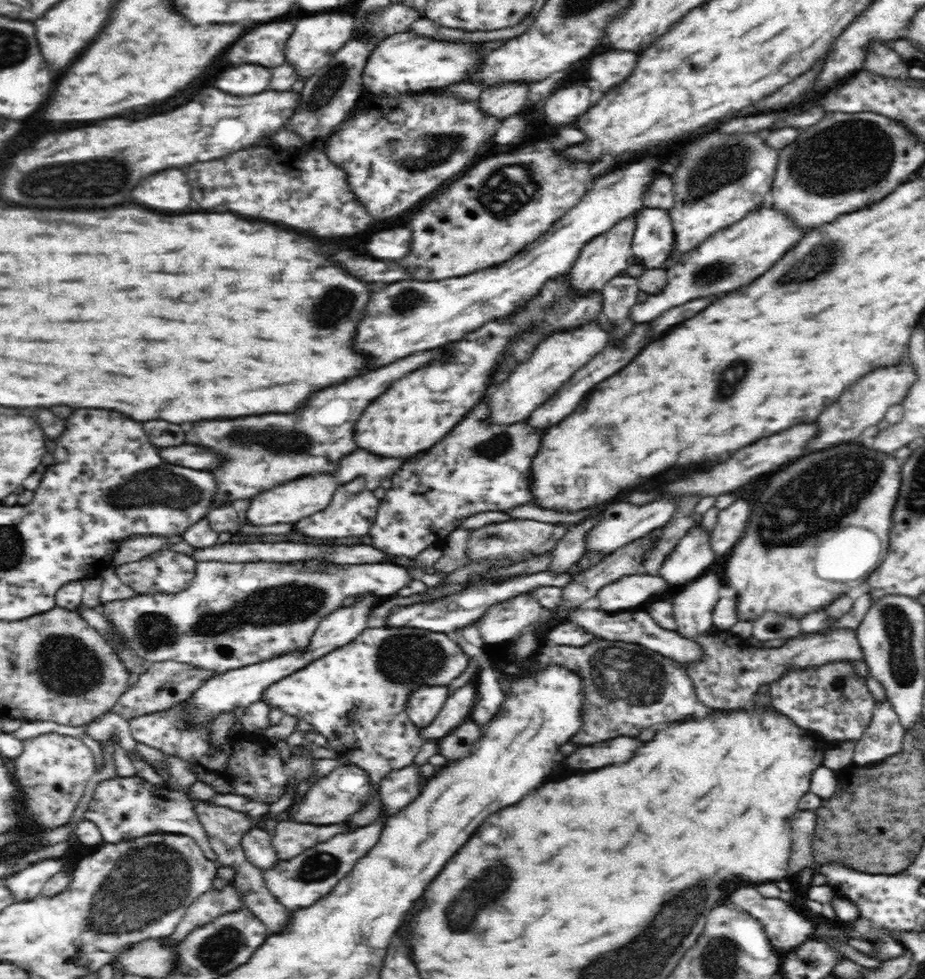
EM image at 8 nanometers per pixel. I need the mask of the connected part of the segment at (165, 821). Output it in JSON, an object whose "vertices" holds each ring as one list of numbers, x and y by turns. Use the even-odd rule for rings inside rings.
{"vertices":[[138,775,124,776,100,784,86,819,98,825,103,836,103,843,116,844,142,836,168,834,192,837,206,857,215,861,217,854,212,850,208,833,202,826,192,803,181,792,171,790,164,784,153,784]]}

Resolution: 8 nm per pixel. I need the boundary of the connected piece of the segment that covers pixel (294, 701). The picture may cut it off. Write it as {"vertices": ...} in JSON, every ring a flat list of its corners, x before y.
{"vertices":[[384,624,383,627,363,630,348,644,336,647,305,668,266,685,259,702,272,710,280,710,282,715,308,722,312,730,326,740,328,748,339,752,348,763,368,772,372,789,379,794,382,782,387,780,391,772,410,766,424,746,417,731,418,726,406,717,405,700,409,692,421,686,448,684,466,670,467,664,466,654,446,634]]}

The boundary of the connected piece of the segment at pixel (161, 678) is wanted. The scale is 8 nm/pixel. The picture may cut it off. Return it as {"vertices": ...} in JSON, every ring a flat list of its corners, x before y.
{"vertices":[[174,660,151,662,149,666,146,673,138,678,138,682,122,693,118,703,114,706,114,712,124,714,131,719,146,714,168,711,181,704,202,683,217,674,216,670,209,670,204,666,195,666,192,663,176,662]]}

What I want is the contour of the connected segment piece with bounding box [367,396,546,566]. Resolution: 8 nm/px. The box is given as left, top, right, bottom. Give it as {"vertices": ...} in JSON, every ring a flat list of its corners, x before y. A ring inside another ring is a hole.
{"vertices":[[488,396,480,398,462,420,430,450,406,460,392,472,392,486,379,499,379,507,370,525,370,548,379,552,379,562,403,566,432,546,443,545,448,536,462,527,462,524,478,514,498,511,510,512,537,500,534,495,534,460,540,454,542,438,546,430,542,425,533,424,532,416,511,423,494,420,493,401]]}

